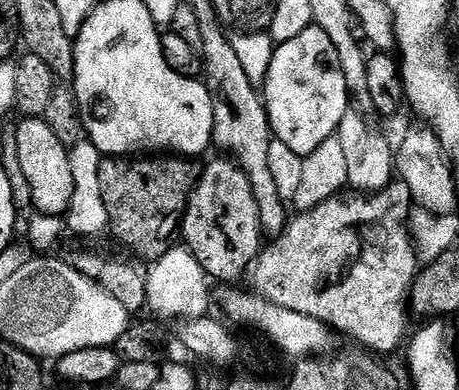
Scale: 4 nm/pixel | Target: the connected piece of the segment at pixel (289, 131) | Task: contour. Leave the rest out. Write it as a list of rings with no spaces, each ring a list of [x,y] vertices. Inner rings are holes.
[[[316,24],[273,48],[268,74],[262,82],[262,100],[275,140],[286,143],[300,157],[308,157],[326,140],[339,134],[342,119],[350,107],[350,94],[338,67],[334,43]]]

